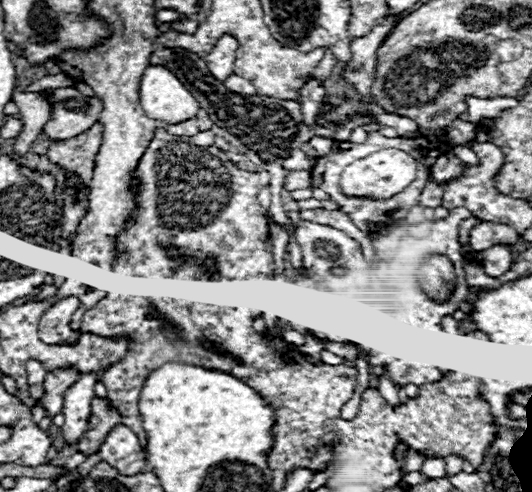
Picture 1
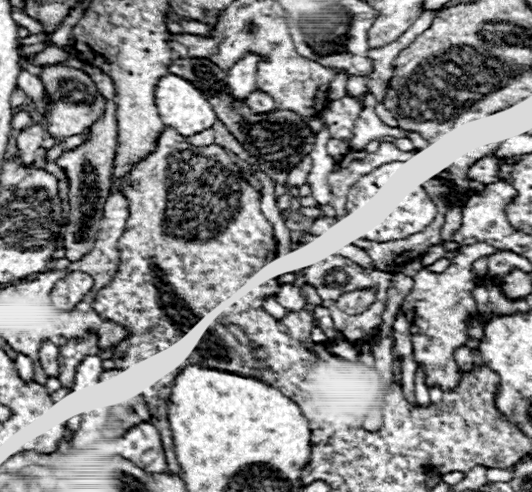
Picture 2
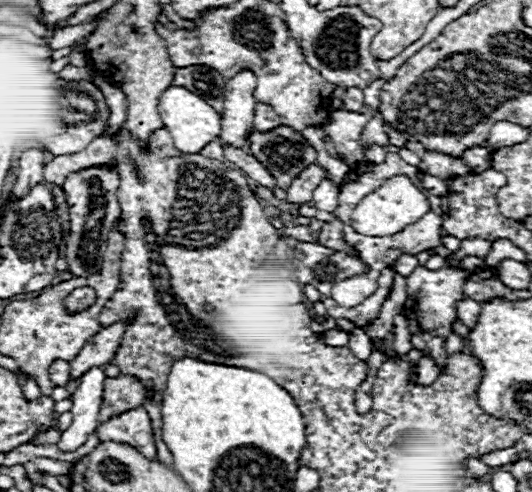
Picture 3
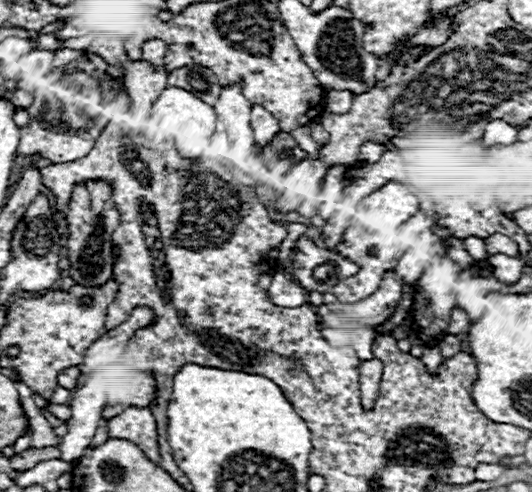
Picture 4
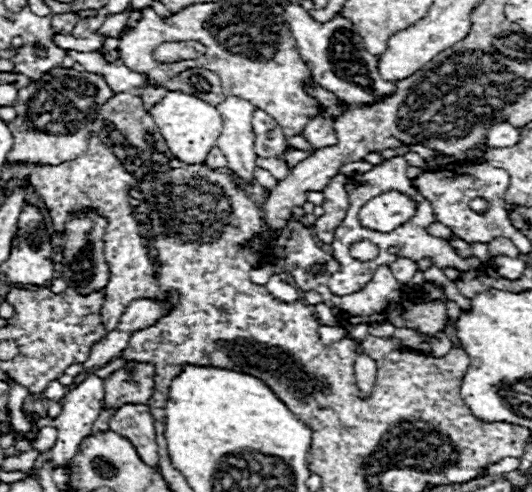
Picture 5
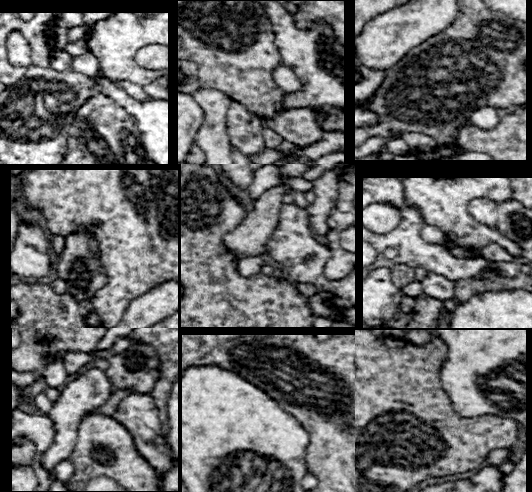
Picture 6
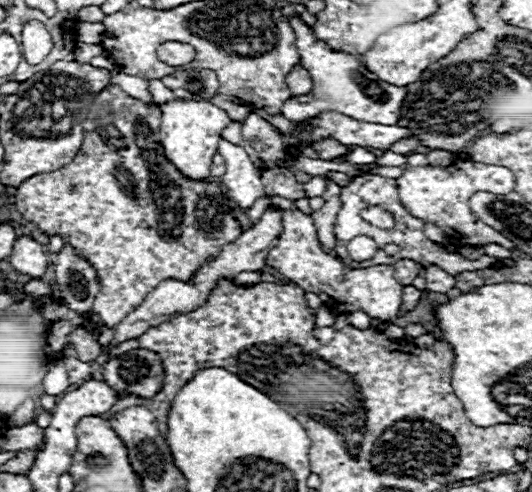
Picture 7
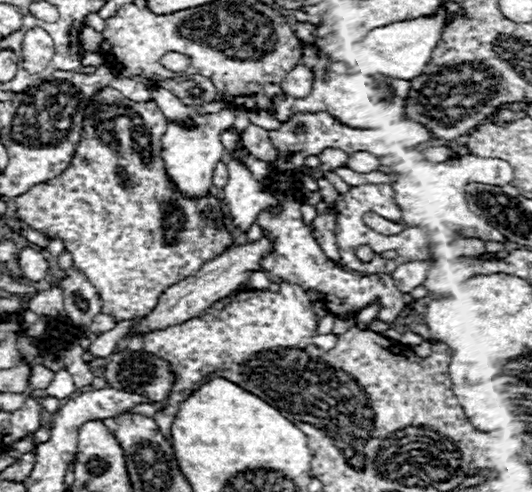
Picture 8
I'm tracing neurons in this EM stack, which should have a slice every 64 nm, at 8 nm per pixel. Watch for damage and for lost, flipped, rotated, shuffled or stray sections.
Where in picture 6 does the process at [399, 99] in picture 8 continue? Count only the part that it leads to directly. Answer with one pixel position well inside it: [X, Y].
[329, 77]

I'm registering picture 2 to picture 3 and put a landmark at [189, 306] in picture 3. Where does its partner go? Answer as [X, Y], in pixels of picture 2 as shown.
[187, 303]

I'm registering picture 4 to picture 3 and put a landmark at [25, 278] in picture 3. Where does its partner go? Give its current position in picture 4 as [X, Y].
[29, 280]

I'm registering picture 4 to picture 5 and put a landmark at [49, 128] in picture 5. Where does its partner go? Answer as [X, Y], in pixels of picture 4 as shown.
[53, 130]

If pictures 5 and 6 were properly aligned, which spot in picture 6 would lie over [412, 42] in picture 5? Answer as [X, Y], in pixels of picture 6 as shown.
[395, 28]

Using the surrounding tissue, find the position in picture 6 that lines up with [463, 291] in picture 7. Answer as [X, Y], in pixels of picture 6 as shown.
[461, 295]

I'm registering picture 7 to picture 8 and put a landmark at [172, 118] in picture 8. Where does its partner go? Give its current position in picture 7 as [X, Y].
[170, 111]

